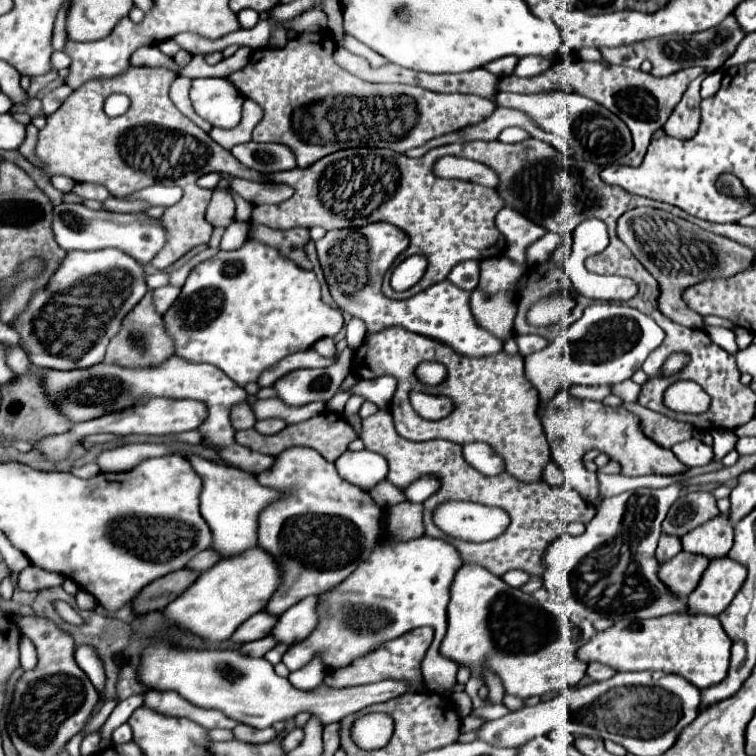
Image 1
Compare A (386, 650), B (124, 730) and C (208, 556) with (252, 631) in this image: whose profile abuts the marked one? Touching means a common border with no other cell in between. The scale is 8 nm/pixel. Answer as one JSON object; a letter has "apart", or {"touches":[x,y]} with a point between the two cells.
{"A":"apart","B":"apart","C":"apart"}

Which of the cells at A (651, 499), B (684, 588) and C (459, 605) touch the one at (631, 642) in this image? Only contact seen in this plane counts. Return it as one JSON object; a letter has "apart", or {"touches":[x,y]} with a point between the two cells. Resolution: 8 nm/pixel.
{"A":{"touches":[650,617]},"B":"apart","C":{"touches":[583,645]}}

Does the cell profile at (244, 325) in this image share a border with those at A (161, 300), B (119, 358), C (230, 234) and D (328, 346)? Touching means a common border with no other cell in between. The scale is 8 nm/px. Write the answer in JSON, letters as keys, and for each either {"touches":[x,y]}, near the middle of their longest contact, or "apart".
{"A":{"touches":[174,302]},"B":{"touches":[169,334]},"C":{"touches":[236,248]},"D":{"touches":[322,338]}}

